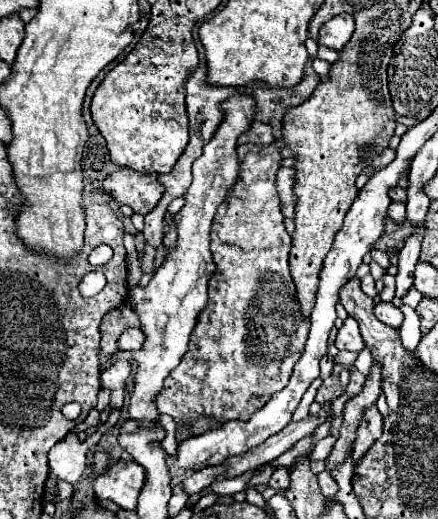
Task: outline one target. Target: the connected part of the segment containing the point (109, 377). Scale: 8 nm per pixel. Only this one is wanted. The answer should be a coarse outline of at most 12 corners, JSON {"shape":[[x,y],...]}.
{"shape":[[117,361],[101,373],[101,385],[111,389],[109,407],[123,407],[129,361]]}

